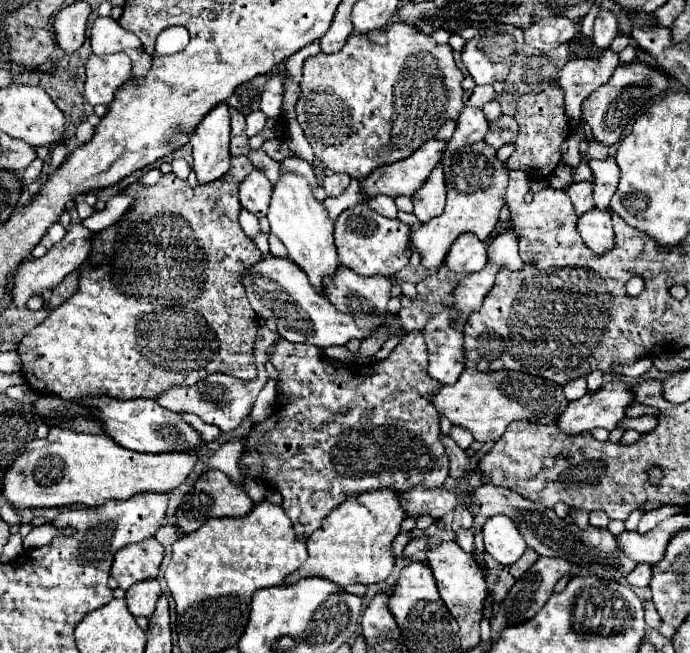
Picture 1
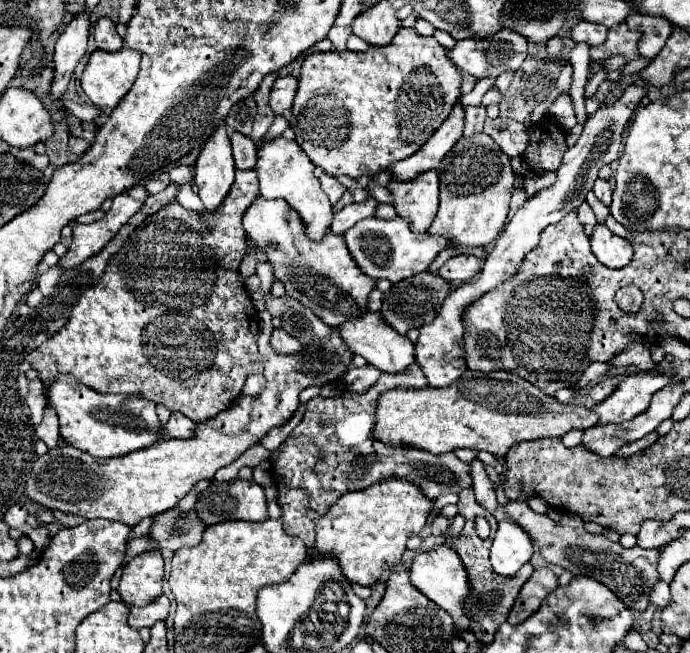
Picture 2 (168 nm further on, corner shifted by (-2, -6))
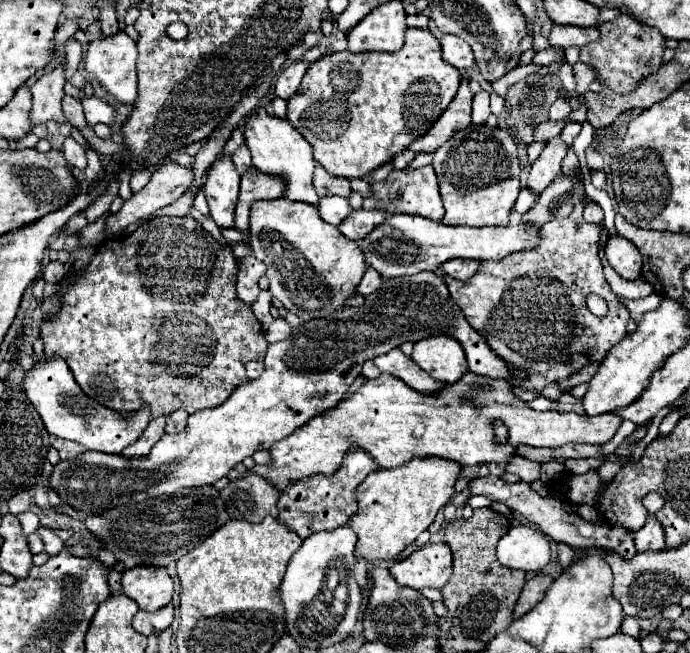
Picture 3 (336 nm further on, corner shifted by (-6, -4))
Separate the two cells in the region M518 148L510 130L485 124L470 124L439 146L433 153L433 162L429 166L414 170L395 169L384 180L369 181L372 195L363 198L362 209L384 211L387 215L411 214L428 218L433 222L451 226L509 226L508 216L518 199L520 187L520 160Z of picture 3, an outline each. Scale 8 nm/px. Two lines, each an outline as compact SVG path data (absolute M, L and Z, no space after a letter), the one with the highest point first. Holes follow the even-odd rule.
M470 124L439 146L431 165L439 184L445 208L442 224L451 226L509 226L508 216L518 199L520 160L518 148L510 130L485 124Z
M432 165L414 168L414 170L395 169L384 180L369 181L372 195L363 198L362 209L384 211L387 215L411 214L440 222L445 208L440 197L439 184Z

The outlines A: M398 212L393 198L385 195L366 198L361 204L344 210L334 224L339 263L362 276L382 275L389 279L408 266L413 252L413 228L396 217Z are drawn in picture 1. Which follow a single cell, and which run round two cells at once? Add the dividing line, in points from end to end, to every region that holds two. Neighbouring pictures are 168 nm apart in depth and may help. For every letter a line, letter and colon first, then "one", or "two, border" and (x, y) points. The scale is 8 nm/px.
A: two, border (365, 201), (365, 204), (375, 212), (387, 217), (395, 217)

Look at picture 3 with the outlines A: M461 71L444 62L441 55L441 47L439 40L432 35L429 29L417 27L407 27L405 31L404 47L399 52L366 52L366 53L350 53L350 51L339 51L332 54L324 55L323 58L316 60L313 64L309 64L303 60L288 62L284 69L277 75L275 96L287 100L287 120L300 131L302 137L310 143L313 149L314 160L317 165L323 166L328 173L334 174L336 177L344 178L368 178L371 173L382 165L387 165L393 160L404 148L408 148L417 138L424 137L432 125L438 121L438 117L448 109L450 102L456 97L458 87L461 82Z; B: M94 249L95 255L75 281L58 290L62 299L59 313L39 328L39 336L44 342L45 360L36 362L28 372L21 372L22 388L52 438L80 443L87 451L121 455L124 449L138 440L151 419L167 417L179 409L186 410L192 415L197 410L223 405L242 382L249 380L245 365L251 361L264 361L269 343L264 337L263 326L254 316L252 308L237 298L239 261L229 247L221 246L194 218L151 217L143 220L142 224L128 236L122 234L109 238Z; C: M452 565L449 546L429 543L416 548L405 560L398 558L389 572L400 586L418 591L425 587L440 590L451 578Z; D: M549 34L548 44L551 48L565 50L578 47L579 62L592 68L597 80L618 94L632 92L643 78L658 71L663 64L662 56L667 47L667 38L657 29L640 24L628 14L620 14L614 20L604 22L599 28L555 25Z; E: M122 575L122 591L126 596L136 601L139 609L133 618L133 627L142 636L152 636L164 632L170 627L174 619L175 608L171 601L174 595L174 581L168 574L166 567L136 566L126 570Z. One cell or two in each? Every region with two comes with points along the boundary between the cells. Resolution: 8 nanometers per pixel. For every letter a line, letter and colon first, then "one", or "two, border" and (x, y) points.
A: two, border (311, 64), (305, 71), (298, 88), (287, 101)
B: two, border (45, 359), (59, 355), (77, 385), (105, 407), (126, 415), (145, 406), (151, 418)
C: one
D: two, border (599, 28), (598, 36), (579, 48)
E: two, border (171, 603), (167, 603), (155, 611), (139, 609)

